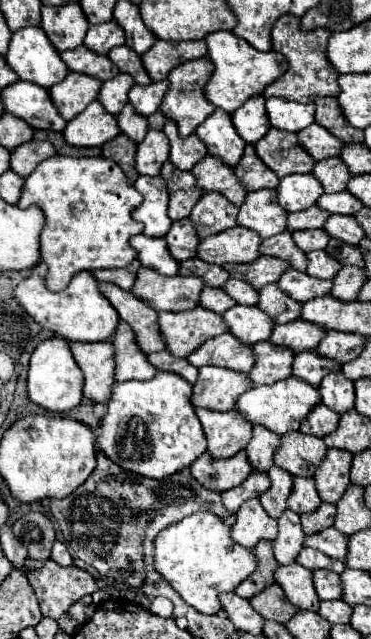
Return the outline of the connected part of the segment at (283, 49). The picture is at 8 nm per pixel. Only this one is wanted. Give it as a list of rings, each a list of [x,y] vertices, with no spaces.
[[[281,16],[277,20],[277,24],[273,26],[273,50],[281,52],[287,60],[289,60],[289,68],[287,72],[277,78],[267,90],[265,90],[265,98],[269,96],[281,96],[287,100],[295,100],[295,102],[315,102],[317,98],[323,96],[337,96],[341,90],[337,86],[337,70],[333,70],[333,64],[329,62],[329,58],[325,56],[325,46],[329,42],[331,32],[325,28],[317,28],[317,30],[301,30],[301,18],[297,16]]]

